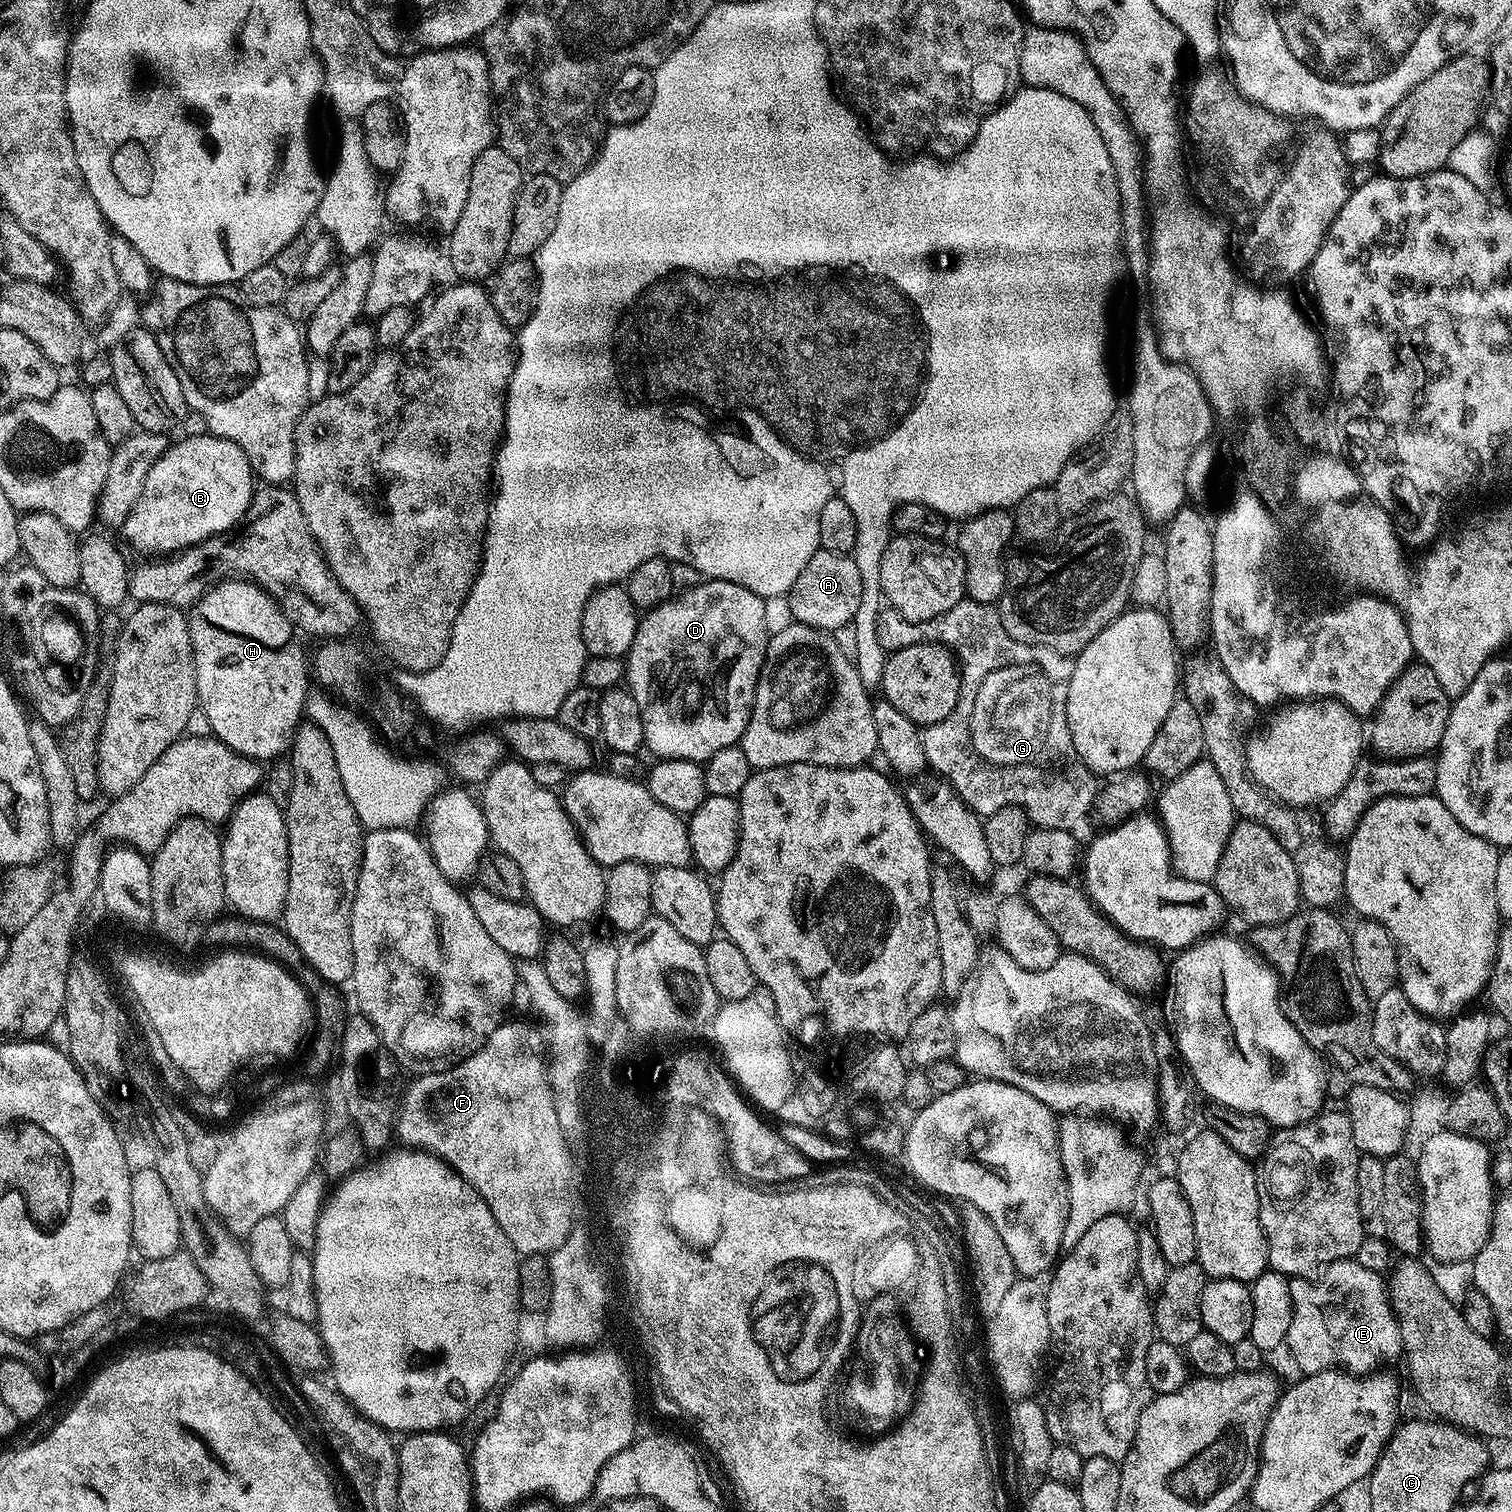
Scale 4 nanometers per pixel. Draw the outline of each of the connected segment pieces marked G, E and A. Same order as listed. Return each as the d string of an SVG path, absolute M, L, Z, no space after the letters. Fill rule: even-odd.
M967 598L958 601L954 606L950 606L950 610L946 610L946 614L942 614L933 620L923 620L922 622L910 622L906 618L902 618L902 614L898 614L893 608L885 607L878 614L878 622L876 623L876 634L878 642L882 642L885 652L891 654L897 652L900 648L905 648L911 644L943 644L947 646L953 657L958 661L958 671L960 673L960 686L958 702L955 703L954 710L942 722L937 724L929 724L920 733L920 745L924 751L924 759L929 769L940 775L947 783L952 785L957 796L981 818L986 818L990 814L994 814L998 810L1002 810L1006 806L1014 804L1019 808L1027 811L1028 819L1036 828L1066 828L1075 829L1075 824L1083 818L1084 815L1093 811L1093 804L1096 801L1098 791L1097 773L1091 772L1086 765L1080 760L1080 755L1074 750L1073 735L1068 729L1068 715L1066 714L1066 698L1069 696L1070 677L1073 674L1073 666L1075 661L1068 656L1062 655L1058 651L1052 651L1049 648L1041 649L1031 644L1023 644L1014 638L1010 638L1010 634L1006 634L1006 630L1000 621L1000 613L993 605L983 604L982 602L974 602ZM984 667L985 669L978 673L976 668Z
M1353 1258L1329 1264L1316 1279L1292 1278L1288 1282L1292 1321L1286 1349L1304 1376L1329 1370L1368 1374L1383 1365L1383 1360L1397 1359L1403 1353L1398 1322L1381 1273L1366 1270Z
M823 550L816 551L810 562L804 564L786 597L795 623L825 630L851 625L854 614L858 614L858 602L862 602L862 574L858 574L855 559Z

